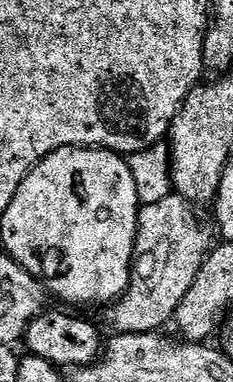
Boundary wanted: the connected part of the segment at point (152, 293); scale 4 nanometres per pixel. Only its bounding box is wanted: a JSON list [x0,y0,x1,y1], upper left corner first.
[108,192,213,334]

